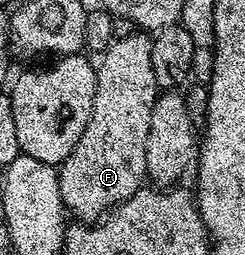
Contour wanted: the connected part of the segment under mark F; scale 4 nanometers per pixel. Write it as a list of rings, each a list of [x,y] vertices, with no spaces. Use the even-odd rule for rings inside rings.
[[[152,39],[141,44],[141,60],[117,60],[113,64],[113,92],[98,90],[91,118],[69,157],[59,165],[62,202],[81,222],[97,222],[110,210],[131,198],[146,183],[145,151],[151,126],[151,110],[159,89],[151,66]]]

